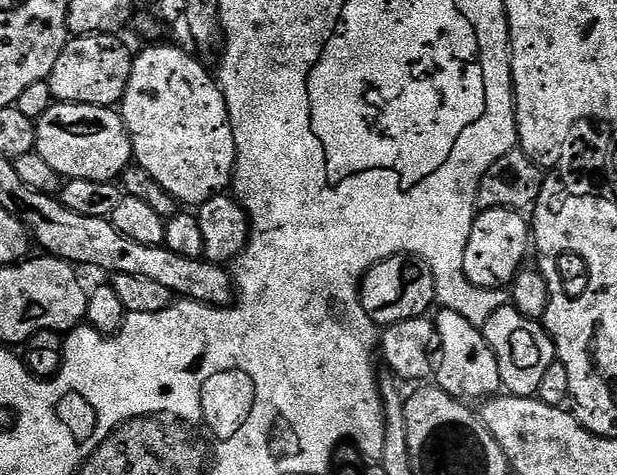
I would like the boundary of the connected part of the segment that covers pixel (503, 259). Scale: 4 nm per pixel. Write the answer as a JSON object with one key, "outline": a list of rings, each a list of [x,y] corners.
{"outline":[[[498,207],[488,211],[479,211],[475,224],[469,233],[469,245],[465,245],[465,265],[463,272],[469,281],[478,287],[490,291],[510,288],[515,274],[524,266],[523,258],[529,255],[529,244],[533,239],[533,231],[523,220],[520,212],[509,207]]]}

